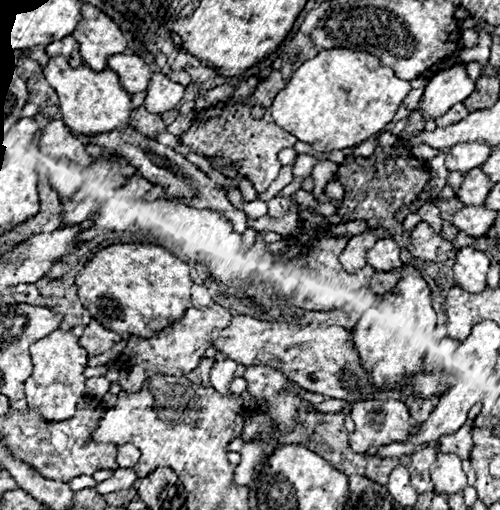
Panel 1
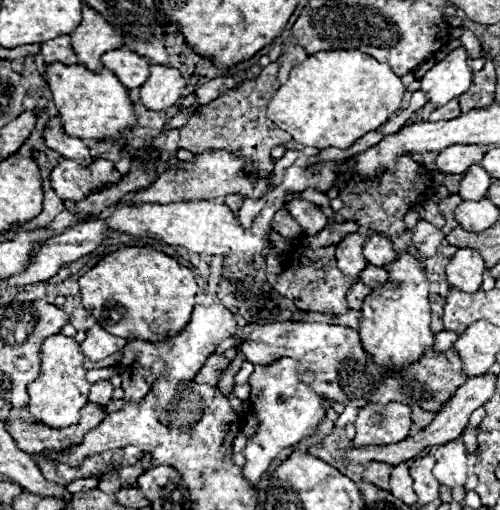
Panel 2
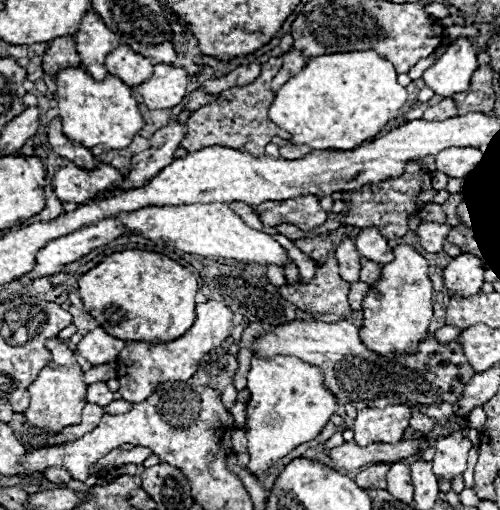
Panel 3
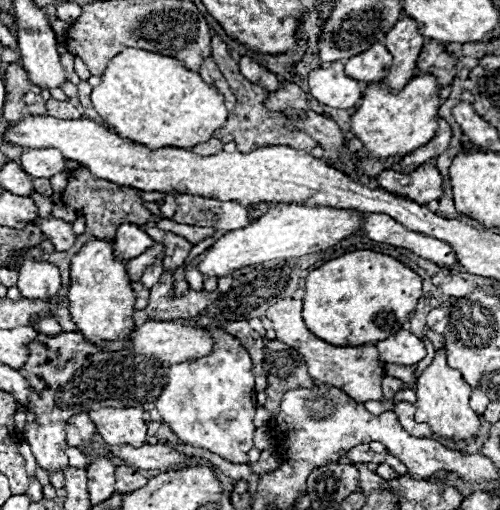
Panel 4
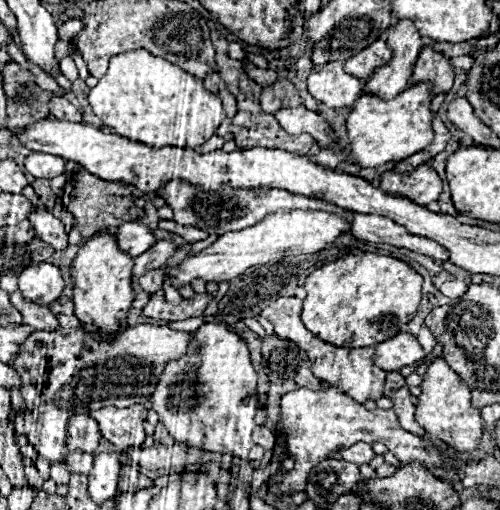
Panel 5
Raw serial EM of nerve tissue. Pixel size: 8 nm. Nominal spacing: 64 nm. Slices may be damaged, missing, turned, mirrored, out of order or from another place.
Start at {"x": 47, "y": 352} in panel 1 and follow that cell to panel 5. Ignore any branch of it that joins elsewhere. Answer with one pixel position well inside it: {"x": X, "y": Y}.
{"x": 445, "y": 410}

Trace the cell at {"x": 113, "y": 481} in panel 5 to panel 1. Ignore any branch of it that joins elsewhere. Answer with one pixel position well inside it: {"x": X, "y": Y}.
{"x": 398, "y": 485}

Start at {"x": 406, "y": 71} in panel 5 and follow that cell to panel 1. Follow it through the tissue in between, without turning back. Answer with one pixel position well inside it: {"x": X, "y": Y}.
{"x": 97, "y": 36}

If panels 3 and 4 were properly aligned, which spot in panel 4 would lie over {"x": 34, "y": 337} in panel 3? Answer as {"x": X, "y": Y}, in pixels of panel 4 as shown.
{"x": 465, "y": 337}

